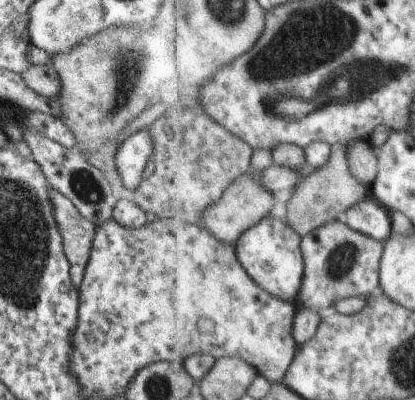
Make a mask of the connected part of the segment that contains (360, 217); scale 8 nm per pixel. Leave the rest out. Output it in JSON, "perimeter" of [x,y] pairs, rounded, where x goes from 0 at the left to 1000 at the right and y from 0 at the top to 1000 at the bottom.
{"perimeter":[[[889,495],[843,520],[831,550],[851,570],[918,605],[937,605],[947,590],[945,535],[933,518],[918,515],[904,495]]]}

